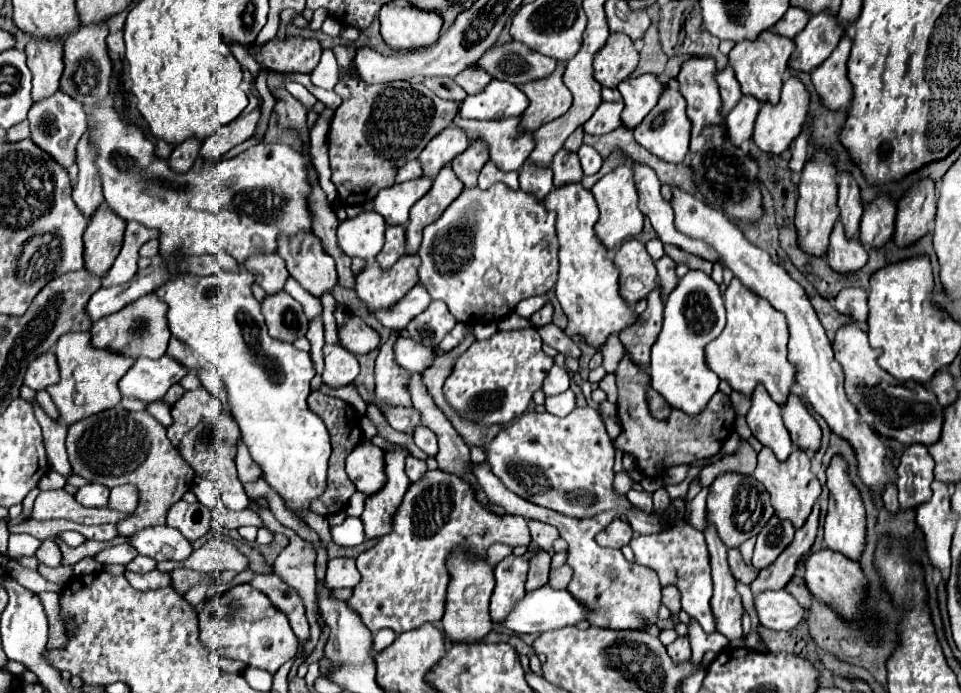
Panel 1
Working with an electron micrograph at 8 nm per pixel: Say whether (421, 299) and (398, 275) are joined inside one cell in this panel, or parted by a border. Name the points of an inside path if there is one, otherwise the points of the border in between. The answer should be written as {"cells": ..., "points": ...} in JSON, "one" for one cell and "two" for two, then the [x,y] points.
{"cells":"two","points":[[370,313],[393,307],[393,304],[399,303],[400,299],[403,299],[410,292],[410,289],[419,284]]}

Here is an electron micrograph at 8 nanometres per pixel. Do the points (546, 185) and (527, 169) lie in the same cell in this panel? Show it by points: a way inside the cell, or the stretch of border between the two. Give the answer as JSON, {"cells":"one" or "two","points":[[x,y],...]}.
{"cells":"one","points":[[538,174]]}

